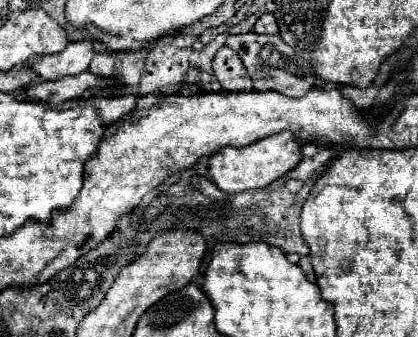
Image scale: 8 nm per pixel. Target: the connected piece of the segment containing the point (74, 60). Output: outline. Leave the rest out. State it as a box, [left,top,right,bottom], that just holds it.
[33,40,93,80]

